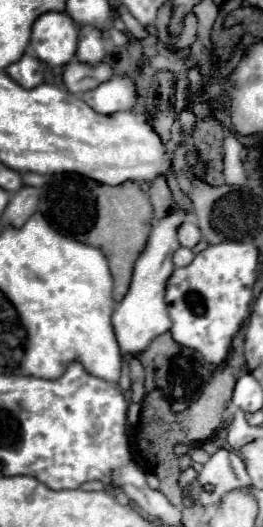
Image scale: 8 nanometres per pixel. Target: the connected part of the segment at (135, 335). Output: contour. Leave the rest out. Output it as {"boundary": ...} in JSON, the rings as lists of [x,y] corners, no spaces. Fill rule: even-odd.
{"boundary":[[[173,207],[165,217],[157,219],[153,223],[147,245],[135,263],[129,293],[125,295],[125,299],[121,303],[117,303],[117,307],[113,311],[113,329],[115,329],[119,347],[125,357],[141,353],[157,335],[171,329],[171,319],[169,319],[167,303],[165,303],[165,287],[167,287],[169,277],[175,271],[173,253],[181,247],[179,239],[177,239],[177,229],[183,225],[185,219],[187,219],[187,213],[179,207]]]}

